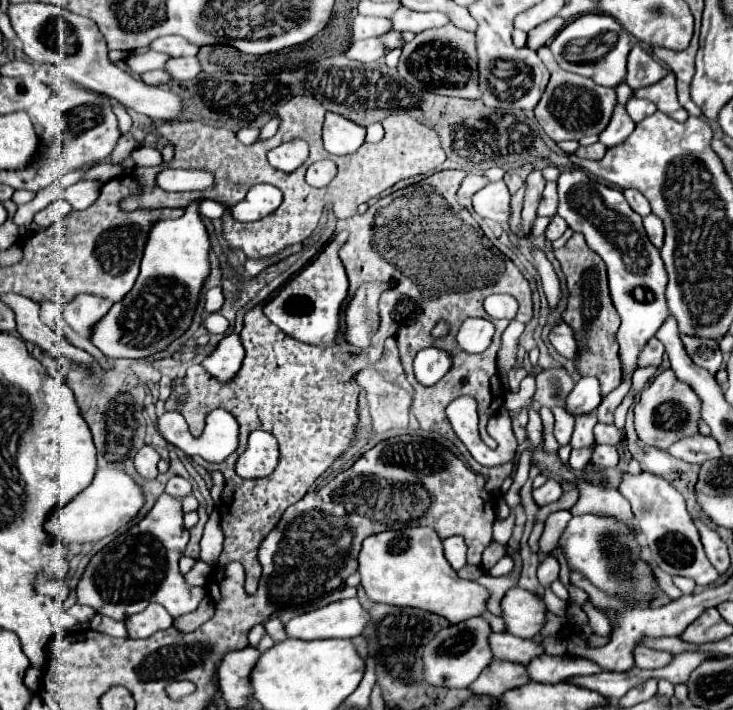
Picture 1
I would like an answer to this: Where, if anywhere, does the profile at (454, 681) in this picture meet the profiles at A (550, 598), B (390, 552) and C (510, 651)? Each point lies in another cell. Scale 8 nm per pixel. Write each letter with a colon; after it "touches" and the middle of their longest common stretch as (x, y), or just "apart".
A: apart
B: touches (466, 619)
C: touches (489, 645)

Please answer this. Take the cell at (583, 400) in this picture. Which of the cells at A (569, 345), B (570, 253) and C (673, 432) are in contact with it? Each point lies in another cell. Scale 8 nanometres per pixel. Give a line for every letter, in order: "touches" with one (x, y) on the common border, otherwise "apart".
A: apart
B: touches (597, 381)
C: apart

